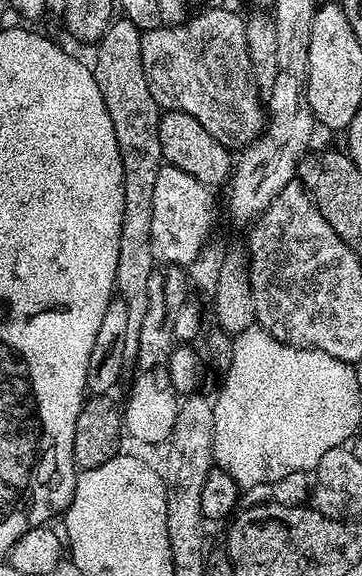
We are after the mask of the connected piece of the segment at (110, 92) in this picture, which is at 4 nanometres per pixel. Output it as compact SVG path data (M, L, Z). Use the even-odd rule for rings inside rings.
M122 16L116 17L105 36L94 47L93 73L97 88L105 100L109 120L113 120L113 134L117 136L117 148L121 152L123 173L123 215L121 216L121 244L117 248L117 296L125 300L129 312L129 324L125 331L125 359L139 356L138 337L141 324L149 309L149 280L157 269L153 256L153 183L157 172L164 166L159 135L161 108L149 92L145 80L145 68L141 64L141 40L138 26Z

